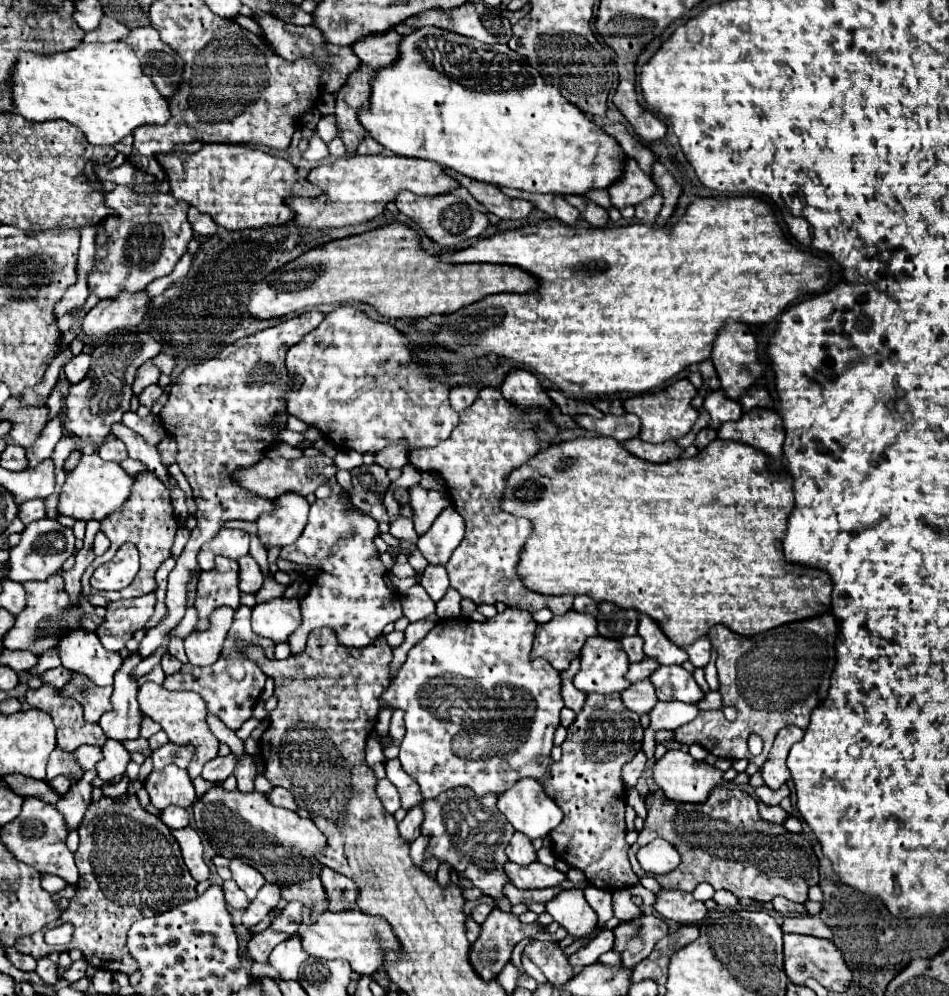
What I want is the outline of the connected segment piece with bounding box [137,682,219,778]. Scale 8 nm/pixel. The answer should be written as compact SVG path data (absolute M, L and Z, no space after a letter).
M145 682L139 688L137 700L139 700L141 712L161 724L161 728L169 736L169 742L173 742L173 744L189 744L191 742L197 748L197 760L193 760L191 766L187 768L189 776L197 778L201 774L203 764L209 762L211 758L215 758L217 756L217 748L219 748L219 740L213 736L213 732L209 730L209 726L205 722L205 716L207 716L205 700L199 694L193 694L193 692L171 692L171 690L165 690L163 686L159 686L155 682Z

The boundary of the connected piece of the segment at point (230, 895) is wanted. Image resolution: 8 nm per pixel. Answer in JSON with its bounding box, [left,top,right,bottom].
[223,880,249,910]

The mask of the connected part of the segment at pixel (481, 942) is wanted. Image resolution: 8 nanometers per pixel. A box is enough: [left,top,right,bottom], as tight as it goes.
[469,908,537,980]

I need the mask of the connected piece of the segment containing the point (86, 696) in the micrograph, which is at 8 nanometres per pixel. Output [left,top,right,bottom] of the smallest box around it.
[59,672,113,722]

